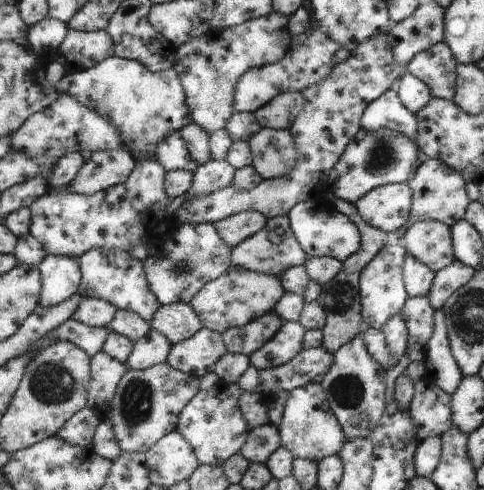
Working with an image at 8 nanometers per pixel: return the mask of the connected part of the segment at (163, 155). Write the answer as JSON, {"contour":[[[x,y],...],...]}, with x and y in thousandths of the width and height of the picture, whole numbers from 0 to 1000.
{"contour":[[[364,265],[351,273],[335,292],[329,292],[326,329],[347,347],[384,347],[407,351],[413,335],[401,324],[393,302],[380,284],[378,265]]]}

